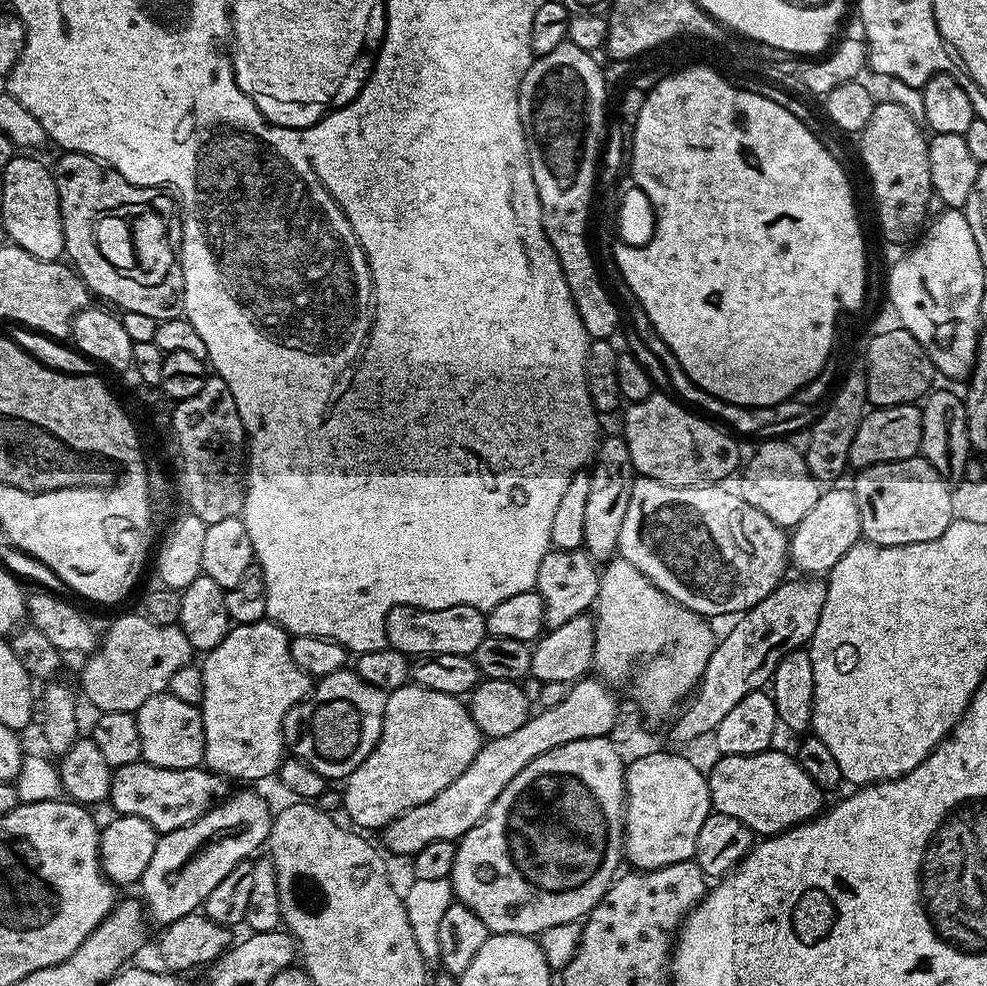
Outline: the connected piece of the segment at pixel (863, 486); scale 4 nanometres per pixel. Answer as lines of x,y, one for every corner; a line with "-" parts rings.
923,455
911,456
908,460
895,460
861,468
855,473
856,481
850,484
858,502
858,518
863,539
870,544
882,546
906,546
914,542
930,542
946,534
946,526
953,522
951,512
952,488
949,481
934,470
934,466

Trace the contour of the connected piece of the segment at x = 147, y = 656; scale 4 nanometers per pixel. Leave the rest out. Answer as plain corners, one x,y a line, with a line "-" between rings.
137,614
137,616
120,616
112,625
108,628
108,633
103,633
102,639
99,641
98,647
95,652
91,653
87,657
88,660
84,664
84,669
80,672
80,684
84,687
84,696
89,700
90,703
96,707
95,711
97,713
102,712
131,712
135,714
137,710
142,706
142,702
146,702
146,698
154,698
159,692
168,691
168,683
170,682
170,677
177,670
182,670
182,666
193,663
194,660
194,649
192,648
190,642
187,640
186,634
183,630
174,624
168,626
158,626
153,620
148,619
147,616
143,614

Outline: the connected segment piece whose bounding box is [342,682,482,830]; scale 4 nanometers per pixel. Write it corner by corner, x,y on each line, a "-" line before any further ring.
411,682
403,684
398,690
387,693
388,701
382,722
382,734
374,750
354,770
342,784
343,811
348,811
351,823
357,829
383,828
394,818
422,802
430,802
434,794
446,790
478,754
482,737
474,718
468,712
467,703
459,696
442,694
438,690
426,690

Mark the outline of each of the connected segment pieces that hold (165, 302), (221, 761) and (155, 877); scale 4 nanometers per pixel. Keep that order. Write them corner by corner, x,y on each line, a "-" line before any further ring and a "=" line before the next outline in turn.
64,152
54,163
54,175
56,178
56,189
58,190
58,202
62,214
62,230
64,231
64,251
71,267
75,269
81,280
88,286
89,293
101,296
109,305
115,306
124,312
134,314
148,314
155,320
173,320
175,316
181,315
184,306
184,284
176,284
174,288
162,288
152,286
148,292
148,284
136,280
136,276
130,272
130,250
136,244
138,228
134,228
134,222
138,220
138,200
148,196
146,188
134,186
122,178
107,164
95,160
93,156
87,156
81,152
=
267,618
237,624
203,659
204,697
198,706
204,723
203,767
232,782
257,782
277,774
286,752
286,714
311,692
314,683
290,658
289,633
=
256,790
235,792
219,804
213,804
194,823
163,833
157,839
150,866
146,866
138,881
138,889
147,915
151,919
153,916
160,926
173,924
178,918
197,911
210,890
214,890
234,866
255,857
255,852
267,845
273,809

